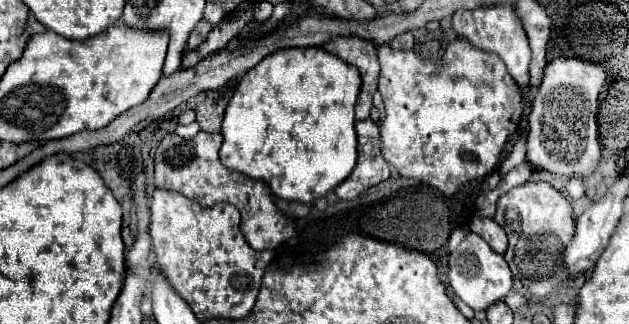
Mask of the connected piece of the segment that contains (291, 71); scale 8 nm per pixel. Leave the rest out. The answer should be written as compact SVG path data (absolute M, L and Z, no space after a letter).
M324 47L274 51L250 69L234 89L222 121L222 163L252 179L266 181L280 199L314 203L314 199L324 197L330 189L340 185L356 165L354 103L360 87L360 71L338 55L324 51Z

